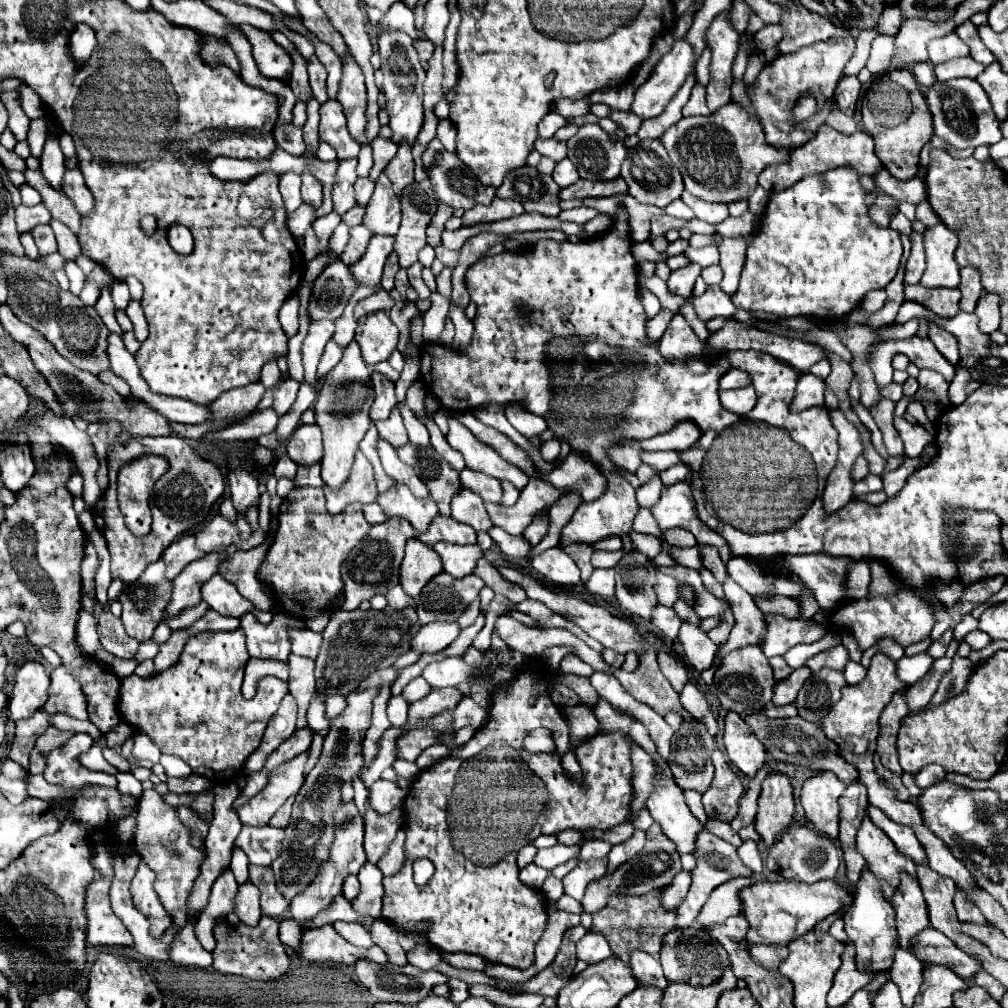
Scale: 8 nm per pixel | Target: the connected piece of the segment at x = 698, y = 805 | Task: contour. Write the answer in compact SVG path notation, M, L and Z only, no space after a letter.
M687 790L685 791L685 800L687 800L687 806L689 810L693 812L693 816L705 826L707 822L707 816L705 816L705 810L703 810L703 804L701 802L702 795L695 791Z

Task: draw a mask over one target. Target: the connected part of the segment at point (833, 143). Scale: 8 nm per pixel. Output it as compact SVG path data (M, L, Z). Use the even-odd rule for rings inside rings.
M825 124L823 128L819 128L819 132L815 134L815 138L811 138L807 144L791 150L787 162L767 166L759 174L759 186L763 186L767 192L781 192L783 188L793 186L803 176L819 174L819 172L831 170L835 166L847 166L847 164L851 164L853 168L857 168L859 174L875 174L877 170L883 168L883 164L879 162L879 158L873 152L873 140L871 140L871 136L867 132L857 130L855 134L847 136L847 134L841 134L841 132L837 132L837 130L833 130L831 126Z

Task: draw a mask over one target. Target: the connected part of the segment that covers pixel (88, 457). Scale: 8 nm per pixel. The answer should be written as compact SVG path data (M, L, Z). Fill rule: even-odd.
M47 412L47 416L41 416L39 424L41 424L41 428L49 430L51 440L55 440L55 444L61 444L61 448L65 448L65 452L69 452L73 456L73 464L83 478L82 498L86 509L93 509L101 497L102 491L96 478L99 458L95 454L93 444L89 442L89 434L85 430L79 430L71 418L55 416L53 412Z

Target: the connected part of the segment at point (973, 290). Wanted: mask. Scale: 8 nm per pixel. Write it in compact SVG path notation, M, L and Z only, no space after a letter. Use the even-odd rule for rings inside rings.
M961 268L961 310L963 312L973 312L977 306L977 300L983 294L983 286L979 280L979 272L975 268Z

